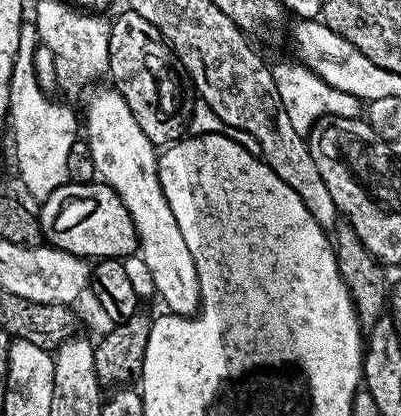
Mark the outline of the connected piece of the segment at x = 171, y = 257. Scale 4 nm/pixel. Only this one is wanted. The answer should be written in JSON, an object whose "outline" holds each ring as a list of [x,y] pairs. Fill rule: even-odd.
{"outline":[[[96,86],[96,91],[83,107],[83,115],[81,111],[81,131],[93,157],[95,174],[105,185],[112,187],[117,197],[121,197],[133,217],[139,238],[137,254],[143,258],[145,265],[149,265],[155,295],[163,295],[163,303],[167,306],[164,308],[170,314],[192,316],[198,312],[201,297],[197,265],[193,265],[193,253],[189,253],[189,245],[185,245],[185,237],[177,226],[177,217],[173,217],[169,201],[165,201],[165,189],[161,189],[159,180],[156,144],[145,137],[141,125],[137,125],[137,117],[129,113],[125,97],[121,97],[114,86],[106,86]]]}

